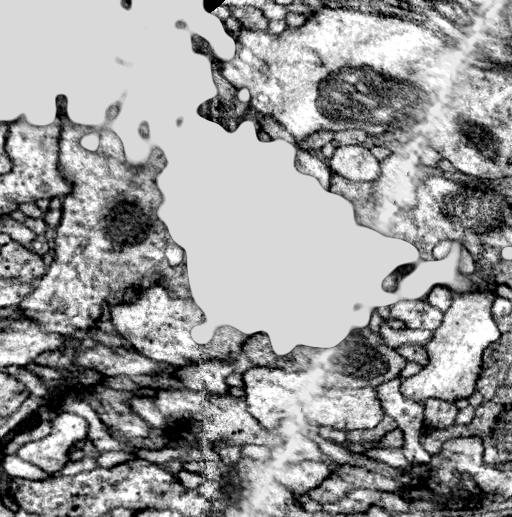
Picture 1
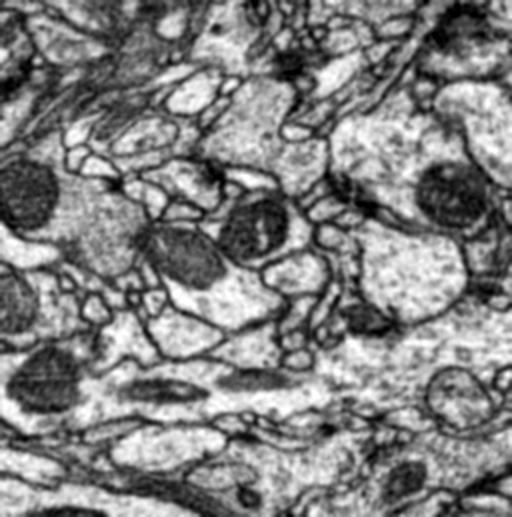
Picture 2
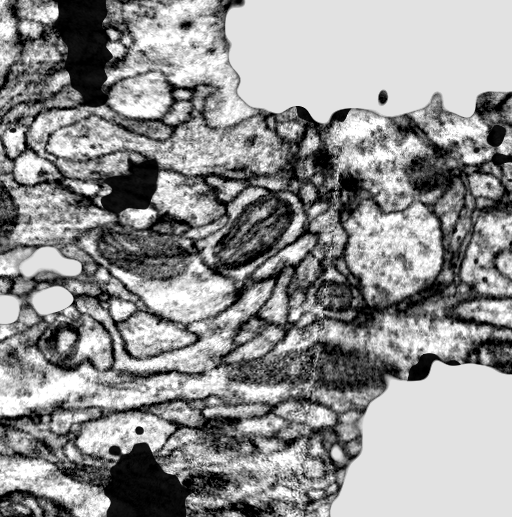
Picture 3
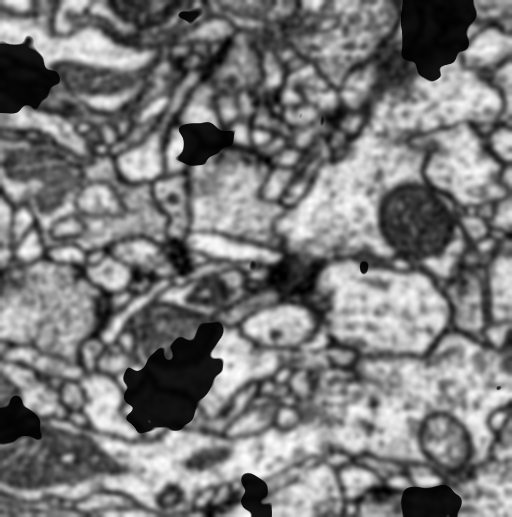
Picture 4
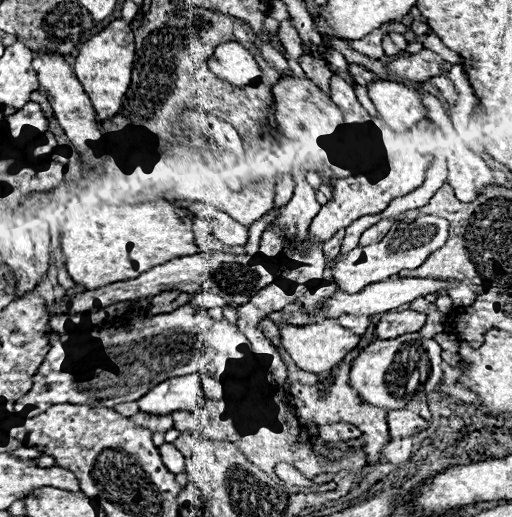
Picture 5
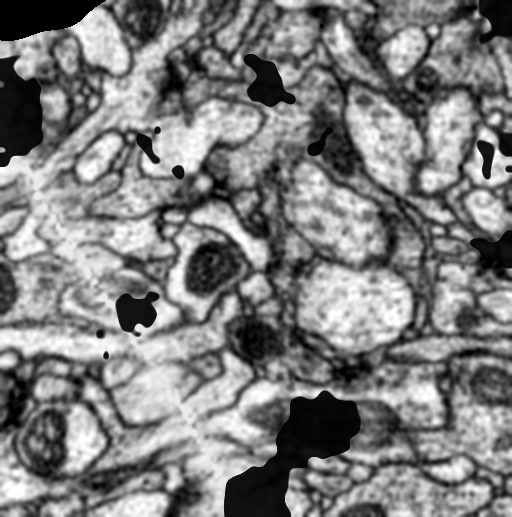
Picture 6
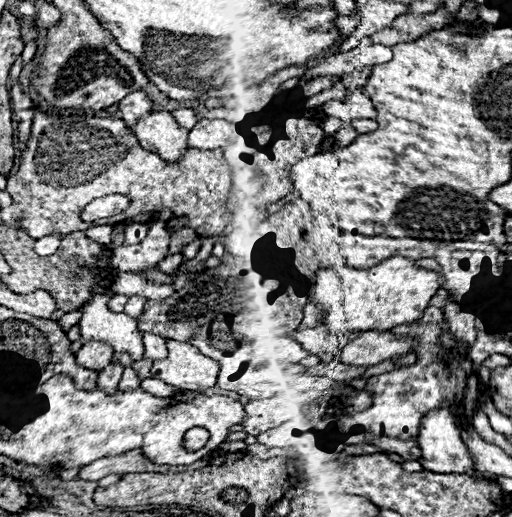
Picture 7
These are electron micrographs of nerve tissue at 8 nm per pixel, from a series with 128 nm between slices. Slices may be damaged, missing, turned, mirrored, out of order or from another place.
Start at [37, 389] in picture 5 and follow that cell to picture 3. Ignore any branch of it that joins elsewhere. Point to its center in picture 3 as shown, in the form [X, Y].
[375, 365]

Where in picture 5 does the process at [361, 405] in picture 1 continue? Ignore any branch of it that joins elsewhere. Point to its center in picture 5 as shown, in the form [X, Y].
[321, 346]

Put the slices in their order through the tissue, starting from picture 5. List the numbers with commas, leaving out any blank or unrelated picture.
5, 6, 3, 2, 4, 7, 1

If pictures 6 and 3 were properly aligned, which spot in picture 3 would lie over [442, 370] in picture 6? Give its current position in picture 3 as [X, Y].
[465, 335]

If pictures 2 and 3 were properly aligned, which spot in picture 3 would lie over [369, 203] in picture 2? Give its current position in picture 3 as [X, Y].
[352, 188]

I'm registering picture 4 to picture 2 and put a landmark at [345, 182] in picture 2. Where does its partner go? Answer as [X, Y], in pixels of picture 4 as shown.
[323, 231]

